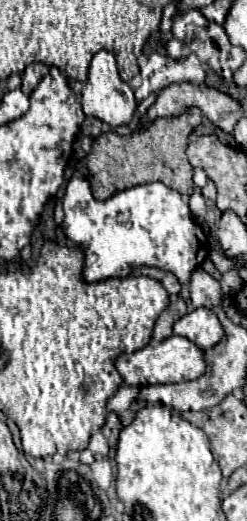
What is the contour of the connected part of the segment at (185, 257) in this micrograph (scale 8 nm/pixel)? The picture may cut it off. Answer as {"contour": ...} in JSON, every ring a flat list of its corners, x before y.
{"contour":[[74,177,68,181,68,193,64,195,64,213,64,233,70,241,76,243,76,247,84,251,82,277,86,283,96,283,110,277,128,277,130,271,140,265,170,271,178,277,180,283,188,283,188,277,194,271,194,267,200,267,208,255,206,235,202,227,192,219,186,199,178,191,158,181,124,189,106,201,96,201,90,193,90,183,86,179]]}

